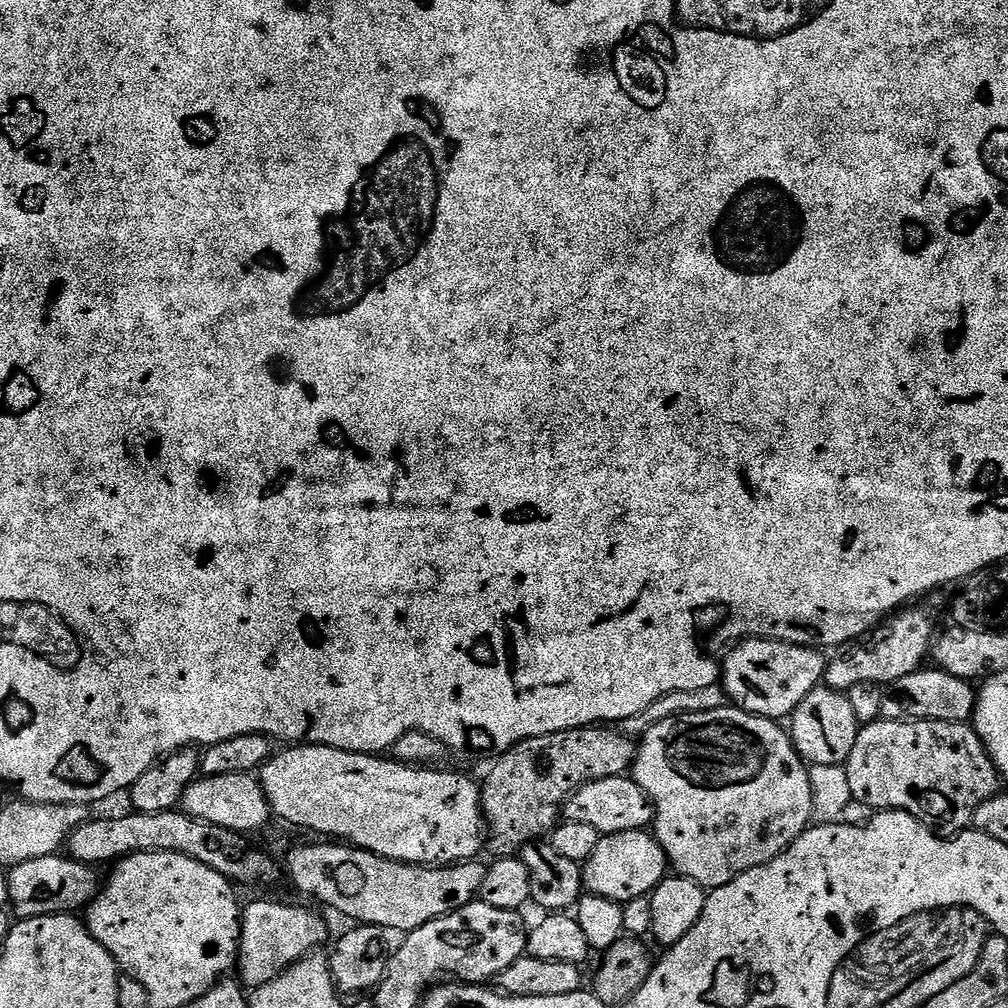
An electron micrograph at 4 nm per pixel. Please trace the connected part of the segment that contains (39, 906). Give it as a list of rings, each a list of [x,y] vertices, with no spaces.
[[[64,854],[46,858],[30,858],[30,862],[11,865],[8,872],[11,911],[17,917],[29,920],[39,916],[59,916],[76,914],[87,909],[96,899],[96,893],[102,887],[101,877],[96,877],[95,867],[80,864]]]

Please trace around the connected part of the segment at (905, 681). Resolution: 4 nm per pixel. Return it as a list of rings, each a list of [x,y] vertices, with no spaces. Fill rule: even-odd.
[[[935,666],[921,667],[918,672],[906,674],[906,678],[898,678],[898,682],[887,685],[882,698],[881,720],[933,720],[934,722],[950,722],[962,724],[971,721],[976,711],[977,689],[967,680],[960,680],[954,674]]]

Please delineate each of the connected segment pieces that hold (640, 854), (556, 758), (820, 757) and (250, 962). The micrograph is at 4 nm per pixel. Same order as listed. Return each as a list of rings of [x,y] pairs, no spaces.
[[[651,831],[623,832],[622,834],[601,835],[598,850],[582,865],[585,889],[591,895],[610,898],[625,905],[634,898],[652,893],[664,881],[670,865],[664,856],[662,846]]]
[[[589,726],[535,736],[516,744],[509,752],[504,752],[493,763],[496,765],[489,770],[488,777],[482,780],[480,789],[480,809],[484,812],[486,844],[489,849],[492,847],[491,855],[496,858],[516,856],[526,845],[547,837],[561,819],[562,809],[568,798],[583,784],[607,776],[625,775],[636,761],[637,747],[637,741],[633,737],[622,735],[615,727]]]
[[[827,686],[815,688],[806,694],[806,698],[802,698],[800,705],[792,712],[790,723],[790,735],[796,753],[809,765],[825,770],[847,764],[850,750],[854,750],[854,742],[862,727],[858,718],[854,718],[854,709],[847,695]]]
[[[252,900],[243,905],[240,913],[240,949],[236,952],[238,979],[245,989],[255,990],[274,982],[290,966],[306,956],[313,955],[319,944],[328,940],[328,928],[324,920],[316,912],[307,912],[304,908],[295,908],[292,904],[279,904],[276,900]]]

